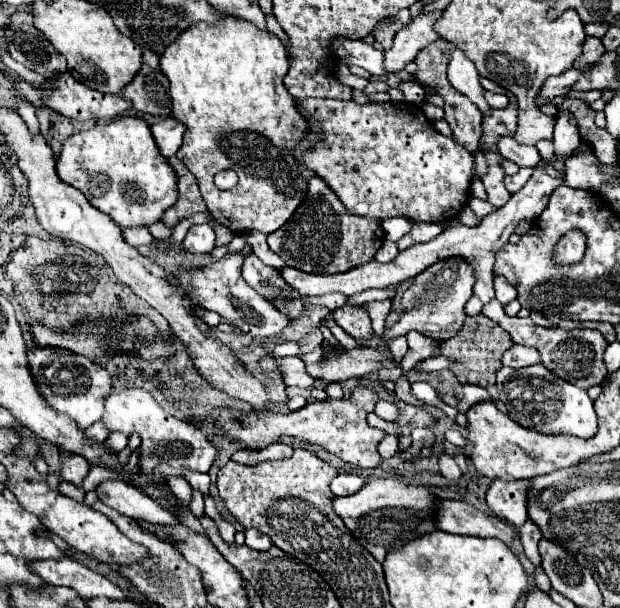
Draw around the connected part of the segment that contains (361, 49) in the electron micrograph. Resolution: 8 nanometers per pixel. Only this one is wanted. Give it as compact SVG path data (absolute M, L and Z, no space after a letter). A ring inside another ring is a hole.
M335 39L335 55L339 59L345 59L347 65L353 63L367 69L371 75L387 75L383 65L383 51L377 51L373 45L365 45L361 41L351 39Z

